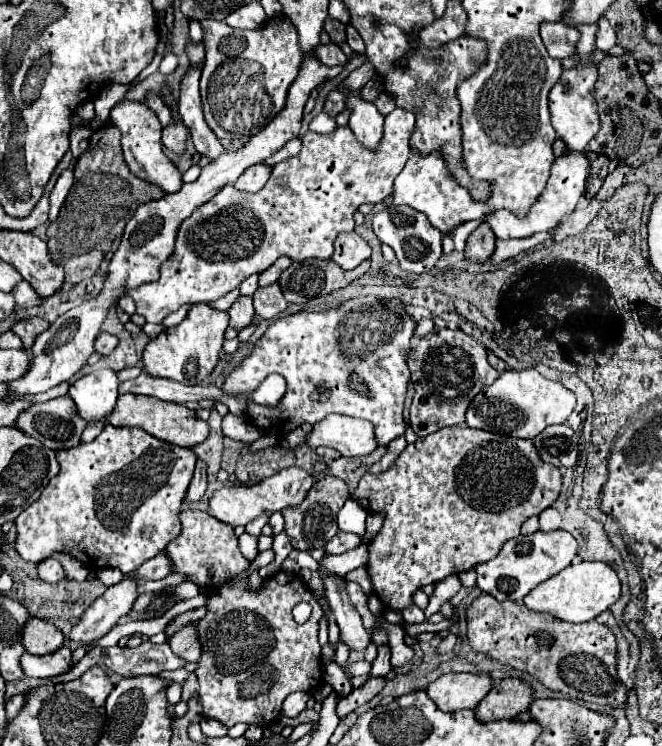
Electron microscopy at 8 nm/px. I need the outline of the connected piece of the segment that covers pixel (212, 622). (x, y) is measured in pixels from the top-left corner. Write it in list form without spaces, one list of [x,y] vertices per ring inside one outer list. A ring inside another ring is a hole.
[[[278,571],[268,577],[258,591],[246,591],[246,583],[236,583],[234,587],[224,587],[214,591],[208,597],[208,613],[200,621],[200,641],[202,641],[202,657],[198,661],[196,677],[200,683],[200,705],[204,717],[218,719],[226,727],[236,723],[248,725],[270,725],[280,715],[282,701],[294,691],[314,691],[322,683],[322,663],[320,663],[320,643],[318,643],[318,619],[322,617],[322,609],[316,603],[312,591],[304,585],[304,581],[296,573]],[[298,603],[310,603],[312,615],[308,623],[298,625],[292,617],[292,609]]]

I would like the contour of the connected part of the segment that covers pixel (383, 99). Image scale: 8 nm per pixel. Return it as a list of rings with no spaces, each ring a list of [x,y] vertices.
[[[384,91],[376,97],[376,101],[374,101],[374,105],[378,107],[378,111],[382,113],[382,115],[388,115],[396,105],[394,105],[394,99],[390,97],[390,95],[386,95]]]

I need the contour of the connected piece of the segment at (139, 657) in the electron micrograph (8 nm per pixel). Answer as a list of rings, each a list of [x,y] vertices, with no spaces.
[[[144,641],[142,645],[134,649],[116,645],[106,651],[96,645],[82,661],[74,665],[70,673],[56,677],[56,679],[48,679],[48,681],[60,683],[64,679],[76,679],[84,671],[88,671],[92,665],[102,665],[102,663],[118,675],[158,675],[160,671],[166,671],[166,669],[186,667],[186,661],[174,657],[174,653],[170,653],[166,643],[154,645],[150,641]]]

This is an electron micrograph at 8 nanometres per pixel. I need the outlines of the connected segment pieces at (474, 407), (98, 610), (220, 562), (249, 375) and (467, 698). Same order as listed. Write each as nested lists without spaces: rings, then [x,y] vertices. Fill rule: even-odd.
[[[536,369],[522,371],[504,371],[500,377],[484,387],[468,407],[466,425],[474,429],[486,429],[494,433],[506,433],[518,439],[534,439],[548,425],[564,423],[574,411],[576,397],[558,381],[542,377]]]
[[[130,573],[124,575],[122,581],[110,585],[102,597],[98,597],[82,615],[80,623],[70,631],[70,639],[74,643],[96,643],[104,637],[120,619],[124,619],[134,601],[138,599],[140,581]]]
[[[196,509],[182,511],[180,521],[182,521],[182,531],[174,541],[170,541],[166,553],[172,559],[176,571],[188,575],[188,579],[198,583],[202,587],[200,591],[206,591],[206,587],[212,583],[222,583],[228,577],[238,575],[250,565],[238,551],[236,543],[238,539],[234,537],[234,529],[230,525],[222,525],[212,515]]]
[[[366,297],[350,299],[334,309],[318,311],[318,313],[296,313],[286,315],[274,321],[266,333],[256,341],[252,353],[244,357],[234,371],[226,377],[222,391],[224,395],[250,395],[270,373],[278,373],[286,379],[286,393],[282,401],[274,407],[254,405],[250,399],[246,403],[246,417],[252,425],[262,429],[262,433],[284,437],[292,429],[310,423],[316,425],[330,413],[350,415],[358,419],[370,421],[376,429],[376,439],[380,445],[388,445],[392,439],[404,435],[406,425],[402,421],[404,397],[410,381],[410,369],[406,365],[406,353],[410,353],[410,341],[416,329],[416,321],[406,313],[400,301],[368,301]],[[352,375],[356,375],[368,389],[368,393],[360,393],[350,387]]]
[[[448,673],[426,687],[426,695],[448,713],[460,709],[476,709],[488,695],[492,679],[488,673]]]

